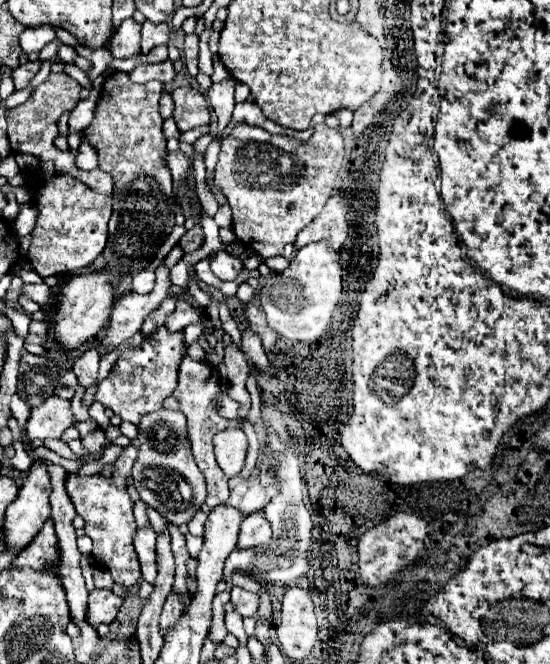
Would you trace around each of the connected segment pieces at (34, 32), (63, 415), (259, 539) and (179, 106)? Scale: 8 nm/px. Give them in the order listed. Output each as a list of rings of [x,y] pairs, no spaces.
[[[40,26],[40,28],[26,28],[20,34],[20,46],[24,50],[24,54],[30,52],[38,52],[42,50],[48,42],[52,42],[56,38],[56,30],[52,26]]]
[[[48,396],[40,406],[32,408],[26,424],[26,436],[30,440],[60,438],[62,432],[74,424],[76,418],[72,414],[72,402],[58,396]]]
[[[258,510],[250,516],[244,518],[242,522],[242,532],[238,540],[238,548],[254,548],[262,546],[272,538],[272,528],[270,522],[264,518],[264,512]]]
[[[192,86],[176,88],[172,92],[172,100],[174,100],[174,120],[180,132],[210,124],[210,108],[200,90]]]

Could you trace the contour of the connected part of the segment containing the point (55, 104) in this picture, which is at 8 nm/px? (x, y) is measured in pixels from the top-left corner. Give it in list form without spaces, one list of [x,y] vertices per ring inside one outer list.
[[[50,74],[38,88],[32,90],[30,100],[26,100],[22,106],[16,106],[14,110],[6,112],[6,122],[8,122],[8,140],[14,152],[26,152],[34,154],[40,162],[52,160],[56,166],[56,172],[60,174],[72,174],[80,178],[82,170],[76,168],[72,162],[74,156],[70,152],[60,152],[54,146],[54,138],[58,136],[58,118],[64,112],[74,110],[74,106],[80,102],[80,90],[82,86],[70,78],[68,74]]]

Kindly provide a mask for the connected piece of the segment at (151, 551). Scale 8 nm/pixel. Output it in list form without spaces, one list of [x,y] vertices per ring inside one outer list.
[[[138,528],[136,532],[136,554],[140,558],[142,566],[142,578],[150,584],[156,582],[158,570],[156,570],[156,532],[152,528]]]

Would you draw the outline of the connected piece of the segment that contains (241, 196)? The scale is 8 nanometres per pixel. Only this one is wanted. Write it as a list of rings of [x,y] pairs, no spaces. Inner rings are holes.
[[[238,124],[222,142],[214,178],[234,212],[236,240],[264,260],[282,254],[284,246],[294,244],[296,234],[324,210],[342,162],[342,136],[326,124],[318,124],[308,142]]]

